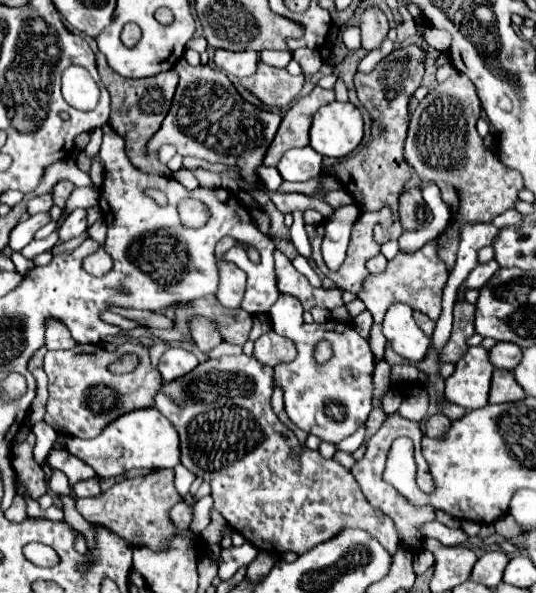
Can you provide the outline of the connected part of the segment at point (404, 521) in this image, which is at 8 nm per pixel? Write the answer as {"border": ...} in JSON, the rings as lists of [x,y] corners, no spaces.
{"border":[[[397,412],[395,414],[389,414],[387,420],[383,422],[383,426],[369,438],[367,442],[367,450],[365,450],[365,456],[353,464],[351,468],[351,474],[355,476],[361,492],[365,494],[365,498],[369,500],[371,506],[377,506],[383,514],[387,514],[393,522],[395,522],[395,530],[399,534],[399,544],[411,552],[417,552],[423,548],[423,534],[421,534],[421,526],[427,524],[427,522],[433,522],[435,520],[435,510],[431,506],[423,506],[423,508],[415,508],[411,506],[391,484],[383,482],[383,470],[385,470],[385,460],[387,460],[387,448],[393,444],[395,438],[399,436],[407,436],[413,440],[415,444],[415,462],[417,462],[417,474],[419,476],[431,476],[429,474],[429,468],[427,468],[427,462],[421,454],[421,438],[423,438],[423,432],[421,432],[421,426],[417,422],[409,422],[407,418],[401,418]]]}

